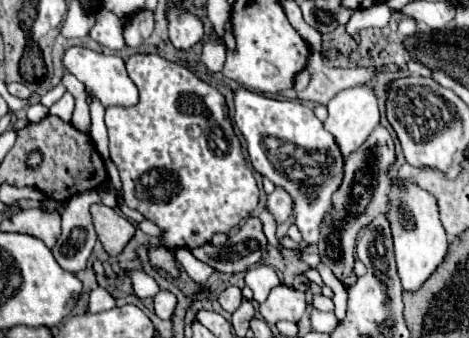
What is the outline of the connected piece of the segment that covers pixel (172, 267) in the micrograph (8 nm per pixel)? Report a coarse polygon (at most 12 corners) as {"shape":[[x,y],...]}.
{"shape":[[148,245],[152,267],[172,279],[182,275],[174,251]]}

